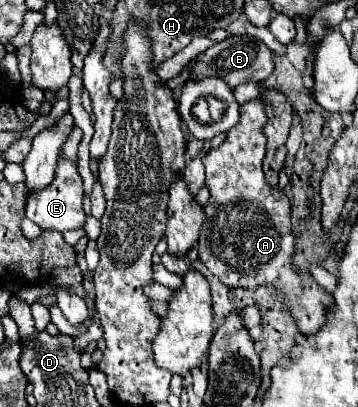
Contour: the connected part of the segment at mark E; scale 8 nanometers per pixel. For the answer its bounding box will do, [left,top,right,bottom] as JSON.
[27,158,85,230]

